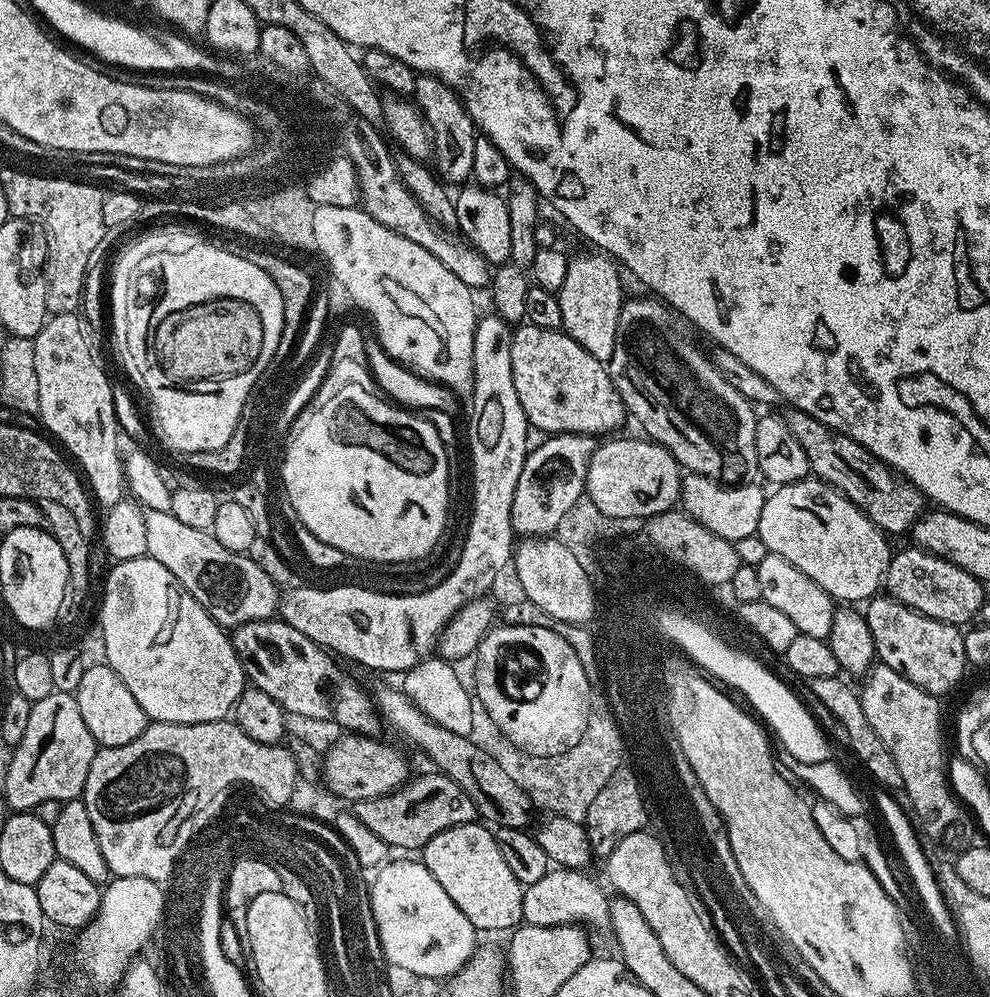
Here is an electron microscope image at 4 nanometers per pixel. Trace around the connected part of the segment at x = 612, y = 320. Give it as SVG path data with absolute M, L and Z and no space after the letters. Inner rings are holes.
M607 254L596 256L575 256L568 261L566 279L558 293L558 306L562 306L560 328L582 350L594 354L594 358L609 361L614 354L614 342L618 334L618 318L626 299L624 288L620 285L620 272L615 260Z

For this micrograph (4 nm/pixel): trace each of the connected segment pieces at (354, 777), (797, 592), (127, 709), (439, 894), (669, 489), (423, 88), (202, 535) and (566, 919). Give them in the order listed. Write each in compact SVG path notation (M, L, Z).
M344 734L335 745L323 753L323 783L333 797L341 796L347 802L382 798L397 788L403 787L410 779L408 764L396 748L383 744L380 738Z
M769 552L768 556L762 559L761 564L756 566L756 569L758 570L758 583L762 585L760 600L763 603L782 610L782 614L786 614L786 618L790 618L793 629L799 635L819 640L828 639L837 605L832 596L826 594L826 590L822 590L822 586L818 586L818 582L814 582L814 578L806 578L806 574L802 574L802 570L798 570L798 566L786 562L786 558L773 552Z
M107 662L99 663L89 663L82 674L82 682L78 682L78 690L74 693L78 710L82 713L82 722L86 722L86 730L90 730L100 748L126 746L126 742L134 742L138 734L148 729L150 721L146 710L138 706L138 698L126 690L126 682L118 678Z
M419 859L391 860L375 873L376 881L370 886L374 922L377 923L384 957L393 969L401 968L416 976L429 976L432 980L443 981L468 965L468 959L478 947L478 930L470 922L470 918L466 918L466 914L462 914L462 910L454 906L450 894L446 894L446 890L438 886L438 878L434 878L430 870L426 870L423 862Z
M616 438L605 439L602 443L599 443L594 450L594 454L590 458L590 466L588 467L588 473L586 474L586 486L584 491L586 496L593 500L594 505L598 506L598 510L604 515L608 515L612 518L622 518L622 519L638 519L643 521L649 516L657 516L663 512L673 511L677 507L678 501L680 499L680 481L682 479L682 469L680 463L675 460L672 456L672 452L669 448L665 448L662 444L657 444L651 439L643 438L644 440L612 440Z
M417 75L414 103L419 106L428 121L429 129L433 135L432 146L434 158L444 158L444 173L449 185L460 186L472 175L474 166L474 142L478 135L476 123L460 103L460 96L446 82L437 76Z
M147 510L144 517L148 555L162 562L162 566L166 566L166 570L170 570L170 574L174 574L174 578L182 582L186 591L225 629L231 630L240 624L270 620L277 615L281 593L275 581L261 567L256 566L247 554L226 550L226 546L222 546L222 542L218 542L218 538L214 538L211 531L203 532L194 530L194 526L182 526L182 522L178 522L178 518L174 518L171 512Z
M553 867L538 882L527 885L522 898L522 914L524 924L534 926L587 926L592 928L609 927L608 905L609 897L588 877L587 871Z

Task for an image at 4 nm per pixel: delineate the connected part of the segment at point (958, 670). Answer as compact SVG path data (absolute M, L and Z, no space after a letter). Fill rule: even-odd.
M887 594L873 596L865 608L868 609L863 609L862 615L870 626L879 663L898 670L902 678L937 698L944 698L947 692L959 686L969 662L964 649L964 632L957 625L915 612Z

